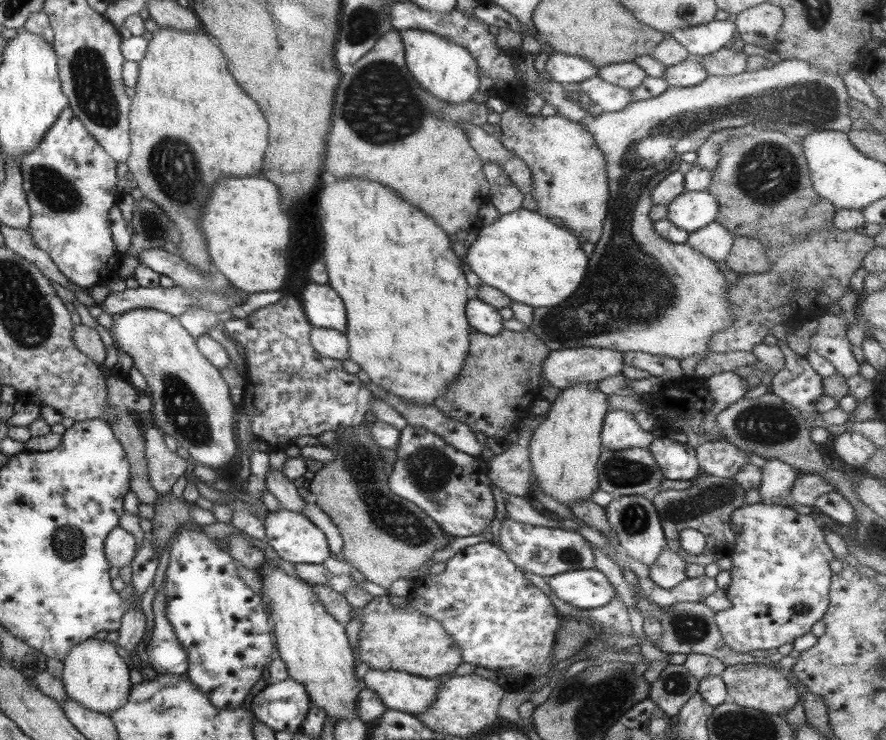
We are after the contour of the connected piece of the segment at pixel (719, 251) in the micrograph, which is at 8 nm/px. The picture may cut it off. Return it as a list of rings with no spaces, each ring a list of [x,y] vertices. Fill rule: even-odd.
[[[717,221],[690,232],[686,243],[699,254],[711,259],[715,264],[724,260],[731,249],[734,235],[723,228]]]

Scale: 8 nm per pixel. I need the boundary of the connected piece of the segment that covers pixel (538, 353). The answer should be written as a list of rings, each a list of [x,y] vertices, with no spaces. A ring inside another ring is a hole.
[[[501,329],[495,336],[471,333],[468,336],[469,350],[463,358],[461,370],[447,384],[445,393],[439,396],[432,405],[445,417],[465,424],[474,434],[481,433],[487,438],[506,438],[510,432],[517,432],[522,420],[530,415],[532,403],[540,396],[541,362],[549,354],[550,349],[543,344],[529,329],[525,331],[509,331]]]

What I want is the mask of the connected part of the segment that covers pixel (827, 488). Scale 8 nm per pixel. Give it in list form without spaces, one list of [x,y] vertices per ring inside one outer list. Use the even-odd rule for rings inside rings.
[[[815,474],[799,475],[785,498],[785,506],[803,504],[803,506],[810,507],[815,498],[831,491],[835,491],[833,483],[824,480],[821,476]]]

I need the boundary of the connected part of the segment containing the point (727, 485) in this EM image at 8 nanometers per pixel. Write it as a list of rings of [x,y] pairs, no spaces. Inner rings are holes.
[[[703,473],[699,474],[692,484],[683,490],[667,489],[649,496],[661,521],[664,540],[669,549],[675,551],[687,564],[705,566],[723,556],[731,556],[735,547],[735,534],[730,526],[730,514],[745,502],[745,490],[739,488],[732,478],[718,478]],[[685,528],[701,532],[706,539],[706,546],[699,554],[689,554],[679,545],[679,536]]]

